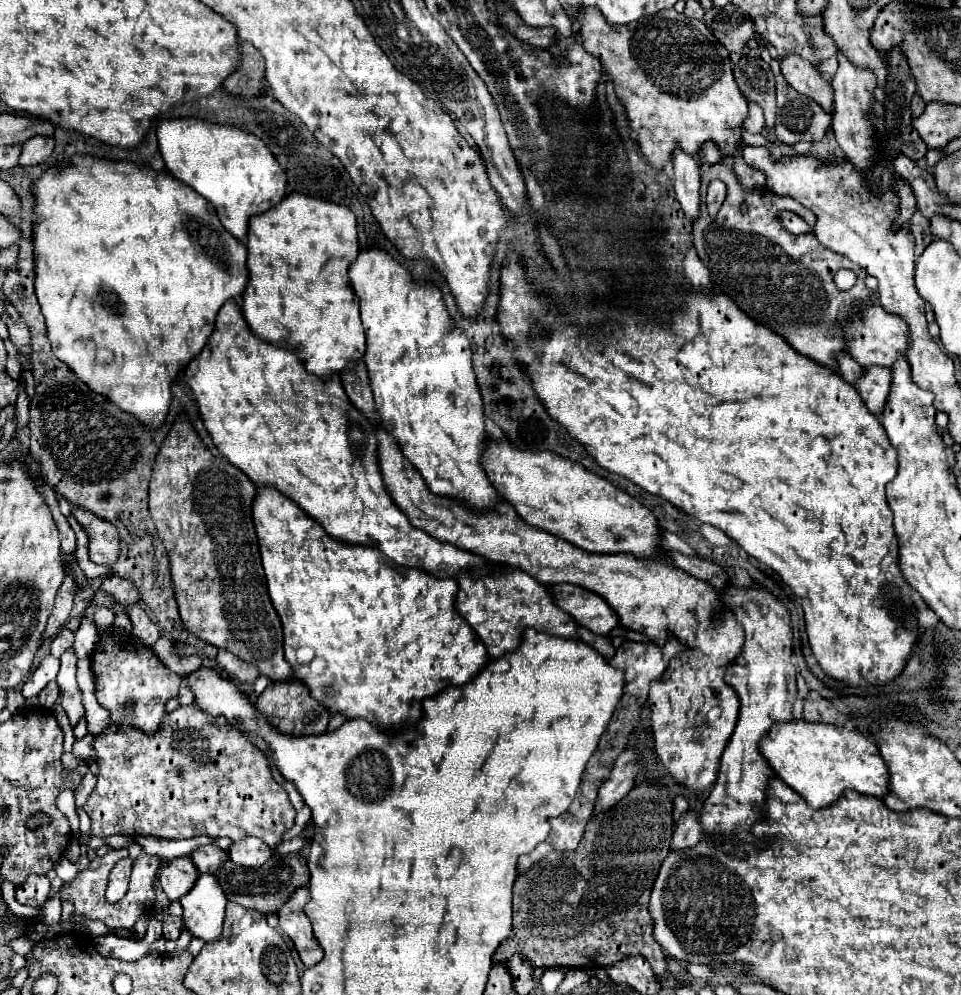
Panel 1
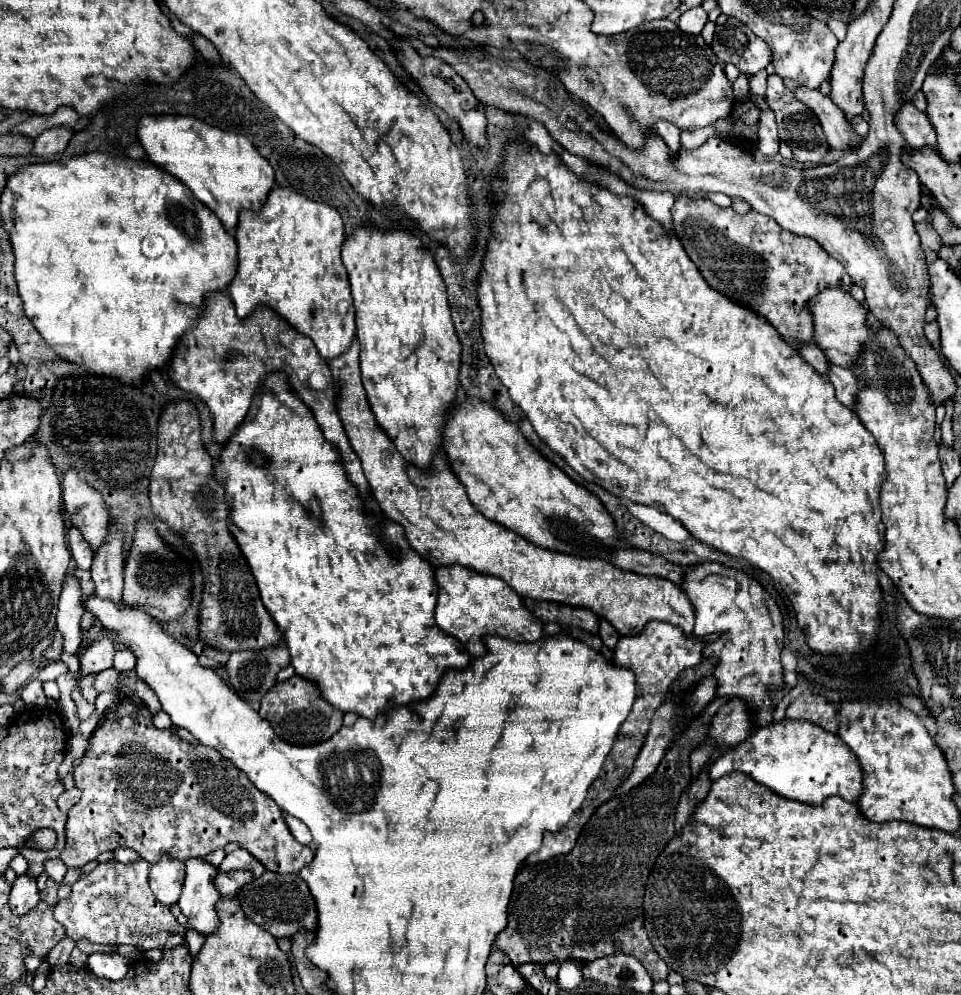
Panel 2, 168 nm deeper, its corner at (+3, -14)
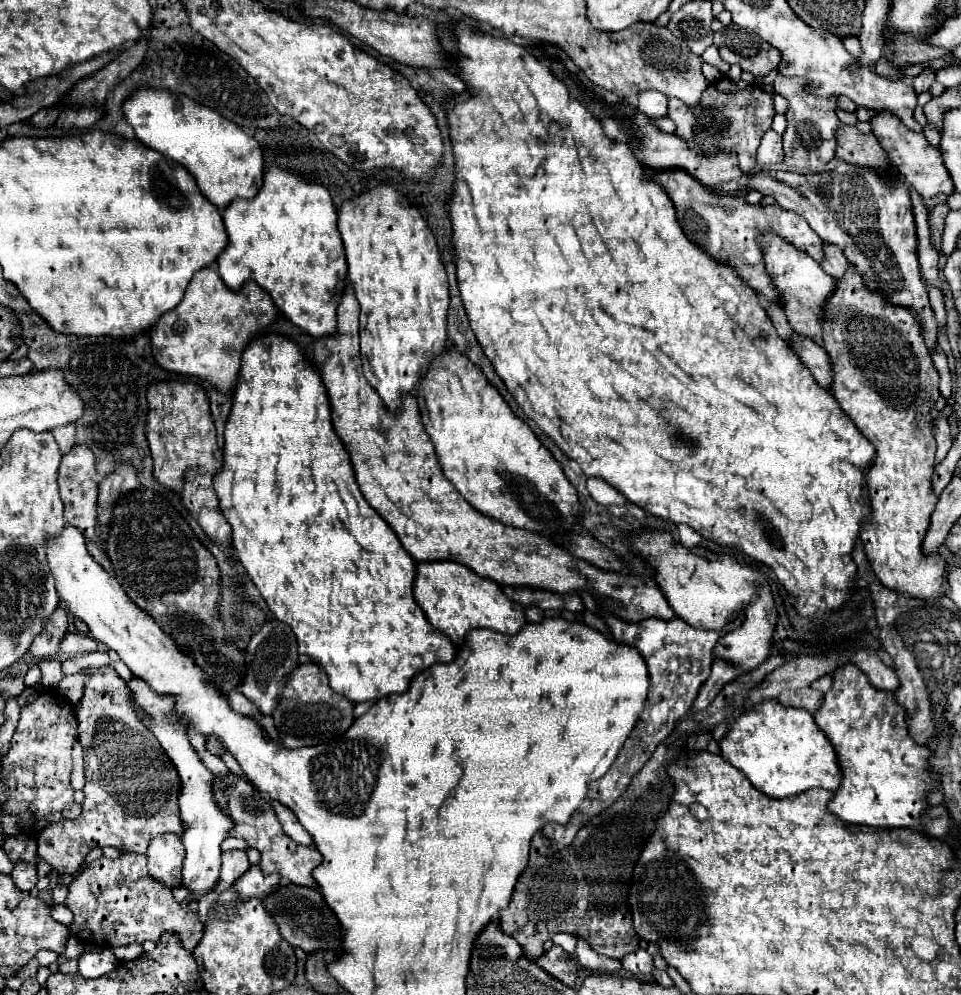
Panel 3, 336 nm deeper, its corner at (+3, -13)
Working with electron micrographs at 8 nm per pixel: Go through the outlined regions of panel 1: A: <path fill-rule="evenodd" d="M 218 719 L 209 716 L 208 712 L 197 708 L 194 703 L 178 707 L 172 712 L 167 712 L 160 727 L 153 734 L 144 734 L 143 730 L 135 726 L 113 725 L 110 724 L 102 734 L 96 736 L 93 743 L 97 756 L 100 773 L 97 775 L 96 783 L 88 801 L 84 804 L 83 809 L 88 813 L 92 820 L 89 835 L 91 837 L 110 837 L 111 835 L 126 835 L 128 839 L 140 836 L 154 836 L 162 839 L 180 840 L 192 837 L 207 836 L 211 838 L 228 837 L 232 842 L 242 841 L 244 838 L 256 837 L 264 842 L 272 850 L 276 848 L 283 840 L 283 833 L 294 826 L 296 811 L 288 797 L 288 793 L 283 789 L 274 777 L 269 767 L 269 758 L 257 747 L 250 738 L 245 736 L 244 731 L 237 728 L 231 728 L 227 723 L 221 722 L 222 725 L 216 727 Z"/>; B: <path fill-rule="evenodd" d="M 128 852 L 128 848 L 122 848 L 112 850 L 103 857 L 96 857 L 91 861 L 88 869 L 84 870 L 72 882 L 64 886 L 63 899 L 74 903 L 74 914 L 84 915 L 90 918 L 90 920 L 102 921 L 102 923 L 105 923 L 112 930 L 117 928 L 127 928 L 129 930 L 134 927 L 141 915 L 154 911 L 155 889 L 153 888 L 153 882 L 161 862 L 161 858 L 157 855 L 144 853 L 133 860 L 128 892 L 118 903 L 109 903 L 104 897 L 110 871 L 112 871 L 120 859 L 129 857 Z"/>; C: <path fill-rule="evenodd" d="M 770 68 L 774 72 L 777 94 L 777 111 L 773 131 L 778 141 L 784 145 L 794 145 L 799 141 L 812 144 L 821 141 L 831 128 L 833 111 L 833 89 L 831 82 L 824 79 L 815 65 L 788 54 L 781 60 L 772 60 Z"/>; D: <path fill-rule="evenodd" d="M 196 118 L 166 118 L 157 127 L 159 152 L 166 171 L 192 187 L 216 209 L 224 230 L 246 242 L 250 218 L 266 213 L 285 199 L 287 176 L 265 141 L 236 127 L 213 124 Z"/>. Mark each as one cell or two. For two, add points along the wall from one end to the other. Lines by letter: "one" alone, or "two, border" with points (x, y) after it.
A: one
B: one
C: two, border (779, 60), (783, 78), (797, 91), (812, 98), (830, 112)
D: one

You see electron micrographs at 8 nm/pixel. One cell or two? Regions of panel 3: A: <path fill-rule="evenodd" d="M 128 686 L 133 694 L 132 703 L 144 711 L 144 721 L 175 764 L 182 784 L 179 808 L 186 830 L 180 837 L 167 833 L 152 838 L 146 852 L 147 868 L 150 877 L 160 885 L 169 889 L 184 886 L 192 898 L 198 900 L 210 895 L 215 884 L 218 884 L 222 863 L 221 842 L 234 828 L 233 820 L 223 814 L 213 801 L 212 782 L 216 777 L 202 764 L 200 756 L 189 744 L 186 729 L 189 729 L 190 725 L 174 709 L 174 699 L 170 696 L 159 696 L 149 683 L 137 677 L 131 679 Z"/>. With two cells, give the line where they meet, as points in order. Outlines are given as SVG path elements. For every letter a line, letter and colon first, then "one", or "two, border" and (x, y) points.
A: two, border (180, 836), (181, 844), (184, 848), (180, 884)

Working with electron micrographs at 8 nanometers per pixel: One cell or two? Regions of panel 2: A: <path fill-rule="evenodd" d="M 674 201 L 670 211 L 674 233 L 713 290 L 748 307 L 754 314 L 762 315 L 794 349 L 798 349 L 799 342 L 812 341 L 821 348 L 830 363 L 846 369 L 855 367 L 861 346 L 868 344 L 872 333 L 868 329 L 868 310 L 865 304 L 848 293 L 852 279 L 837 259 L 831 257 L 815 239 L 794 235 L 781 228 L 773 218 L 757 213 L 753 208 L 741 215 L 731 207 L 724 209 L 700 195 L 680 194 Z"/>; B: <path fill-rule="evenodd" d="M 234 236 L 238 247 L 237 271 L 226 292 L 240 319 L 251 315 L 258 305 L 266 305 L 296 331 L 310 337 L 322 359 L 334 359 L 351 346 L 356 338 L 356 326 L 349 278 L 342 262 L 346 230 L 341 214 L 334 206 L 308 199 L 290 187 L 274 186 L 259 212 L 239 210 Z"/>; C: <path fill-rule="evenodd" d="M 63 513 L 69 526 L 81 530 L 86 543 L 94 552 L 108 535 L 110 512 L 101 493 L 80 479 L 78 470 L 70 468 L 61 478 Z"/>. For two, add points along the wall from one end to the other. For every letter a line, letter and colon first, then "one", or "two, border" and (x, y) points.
A: two, border (847, 290), (841, 286), (826, 287), (807, 303), (812, 317), (812, 342)
B: one
C: one

